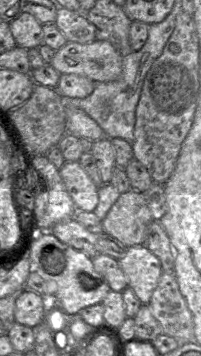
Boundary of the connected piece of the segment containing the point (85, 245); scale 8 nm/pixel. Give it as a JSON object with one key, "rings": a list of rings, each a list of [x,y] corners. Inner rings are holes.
{"rings":[[[75,218],[61,220],[49,230],[63,243],[86,253],[89,257],[95,257],[96,234],[88,231]]]}

